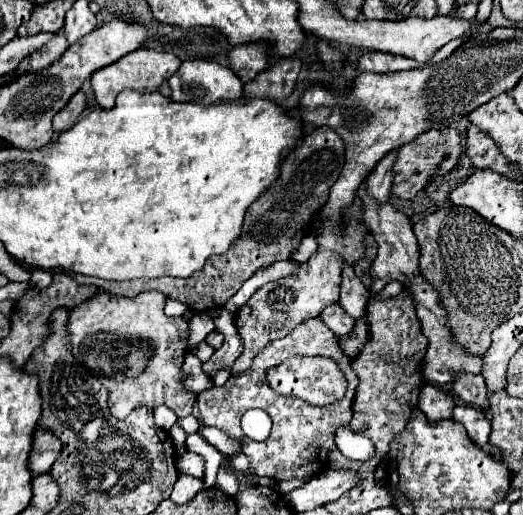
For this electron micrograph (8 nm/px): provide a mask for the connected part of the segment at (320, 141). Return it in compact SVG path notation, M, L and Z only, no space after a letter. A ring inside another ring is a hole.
M314 128L310 134L296 144L292 152L284 156L280 162L280 176L276 184L268 188L256 202L252 202L246 210L244 224L240 236L232 242L226 256L210 256L202 270L194 272L188 278L160 276L160 278L138 278L126 282L112 282L90 278L82 274L72 274L78 284L94 284L104 292L118 296L138 296L140 292L162 290L166 296L184 302L194 312L206 312L224 306L240 286L260 268L268 268L278 260L288 260L288 256L300 246L298 238L304 236L312 224L312 212L322 208L328 200L330 186L338 180L344 166L344 142L332 128Z

